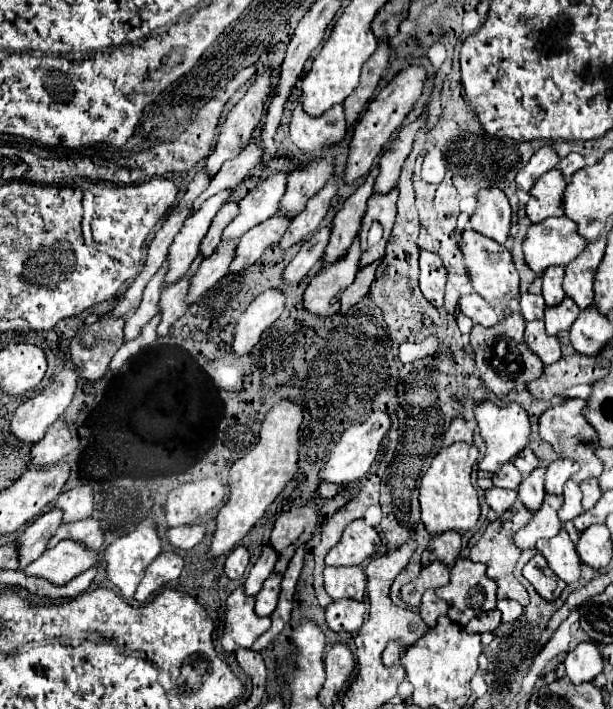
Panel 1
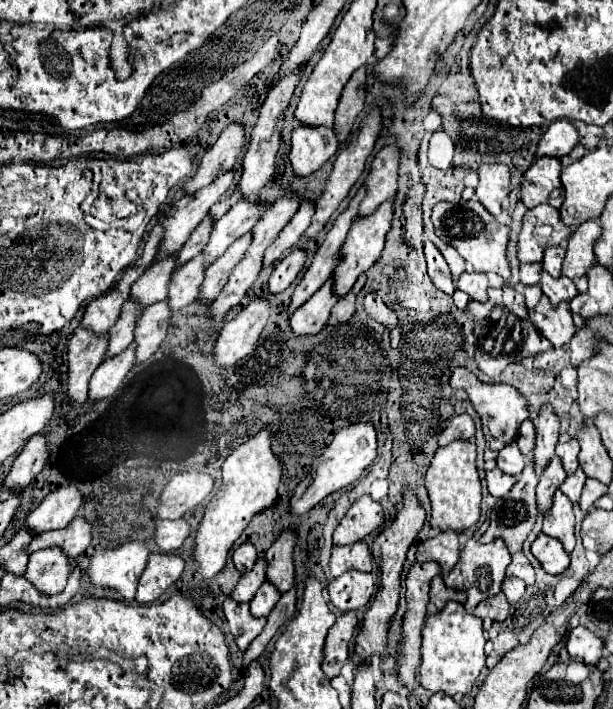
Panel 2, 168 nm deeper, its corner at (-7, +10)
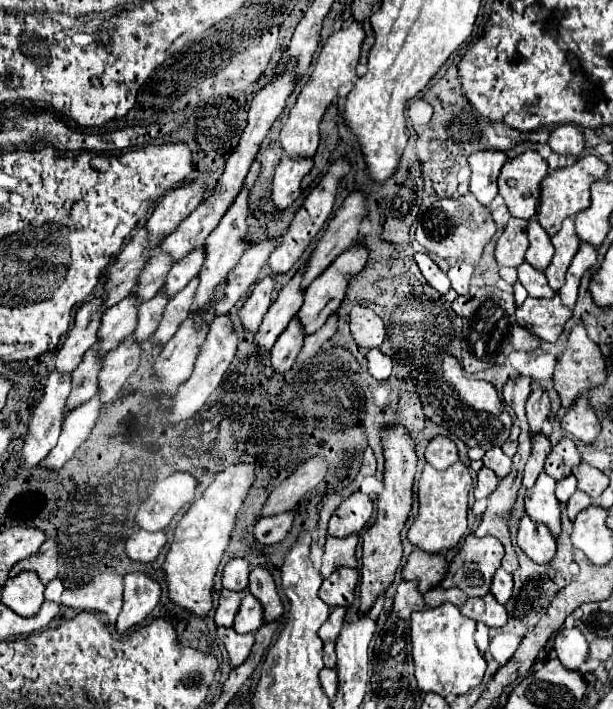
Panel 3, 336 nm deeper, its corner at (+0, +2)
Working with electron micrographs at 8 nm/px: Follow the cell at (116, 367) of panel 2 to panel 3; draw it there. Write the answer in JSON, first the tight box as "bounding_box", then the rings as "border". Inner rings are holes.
{"bounding_box":[41,394,101,470],"border":[[[97,394],[93,400],[89,400],[85,404],[79,404],[77,408],[73,408],[73,412],[69,412],[65,416],[59,442],[47,454],[47,458],[41,462],[43,468],[59,470],[75,454],[75,450],[89,438],[89,434],[95,426],[95,420],[99,416],[99,410],[101,410],[101,398],[99,396],[101,394]]]}

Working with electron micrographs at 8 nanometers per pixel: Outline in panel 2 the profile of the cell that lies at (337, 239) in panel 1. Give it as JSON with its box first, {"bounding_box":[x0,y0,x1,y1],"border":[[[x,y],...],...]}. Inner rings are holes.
{"bounding_box":[288,190,364,316],"border":[[[358,190],[358,194],[350,200],[348,208],[334,220],[334,226],[326,234],[324,244],[316,250],[316,254],[312,258],[312,264],[308,266],[300,284],[292,292],[292,298],[290,298],[290,304],[288,304],[288,316],[292,316],[330,278],[332,268],[336,266],[336,256],[338,256],[338,252],[340,252],[340,248],[346,240],[346,234],[348,234],[354,218],[356,218],[362,196],[364,196],[364,190]]]}

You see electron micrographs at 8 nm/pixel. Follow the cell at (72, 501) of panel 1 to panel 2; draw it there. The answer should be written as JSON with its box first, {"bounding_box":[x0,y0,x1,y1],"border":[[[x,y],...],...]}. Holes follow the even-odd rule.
{"bounding_box":[26,486,82,534],"border":[[[64,486],[42,500],[42,504],[32,510],[26,518],[26,528],[32,534],[42,534],[46,530],[66,528],[68,522],[76,516],[76,510],[82,504],[82,496],[76,488]]]}

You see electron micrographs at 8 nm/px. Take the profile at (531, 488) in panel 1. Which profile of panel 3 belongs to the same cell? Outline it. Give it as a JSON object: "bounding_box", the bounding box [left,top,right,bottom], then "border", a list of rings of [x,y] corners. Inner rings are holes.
{"bounding_box":[525,386,551,436],"border":[[[533,386],[533,392],[529,394],[525,408],[527,408],[531,436],[537,436],[537,432],[541,432],[543,422],[551,416],[551,402],[549,402],[547,392],[541,386]]]}

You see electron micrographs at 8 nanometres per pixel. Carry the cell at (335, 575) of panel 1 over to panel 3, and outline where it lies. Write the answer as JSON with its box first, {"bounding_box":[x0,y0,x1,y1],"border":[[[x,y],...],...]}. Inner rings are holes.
{"bounding_box":[321,536,357,578],"border":[[[327,536],[321,576],[329,578],[341,566],[357,568],[355,548],[357,548],[357,536],[349,536],[349,538],[331,538],[331,536]]]}

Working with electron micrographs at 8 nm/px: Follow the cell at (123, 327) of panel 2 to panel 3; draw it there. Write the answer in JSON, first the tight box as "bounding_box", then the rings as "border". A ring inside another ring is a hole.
{"bounding_box":[67,346,101,410],"border":[[[93,346],[73,370],[73,390],[67,400],[67,410],[73,410],[97,394],[97,372],[101,372],[101,360],[97,360],[97,346]]]}

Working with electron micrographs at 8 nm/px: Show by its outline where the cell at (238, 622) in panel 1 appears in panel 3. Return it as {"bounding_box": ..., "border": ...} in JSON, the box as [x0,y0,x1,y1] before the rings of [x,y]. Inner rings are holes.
{"bounding_box":[217,628,253,668],"border":[[[217,628],[217,636],[225,644],[225,650],[229,652],[229,664],[235,668],[245,662],[253,648],[253,634],[237,634],[233,628]]]}

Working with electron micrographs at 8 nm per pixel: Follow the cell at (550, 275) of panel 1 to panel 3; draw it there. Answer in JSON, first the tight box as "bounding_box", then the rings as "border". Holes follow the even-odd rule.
{"bounding_box":[525,220,553,272],"border":[[[529,220],[529,250],[525,260],[529,264],[533,264],[533,268],[537,268],[539,272],[545,272],[545,268],[549,266],[549,260],[553,260],[553,244],[549,234],[539,226],[537,220]]]}

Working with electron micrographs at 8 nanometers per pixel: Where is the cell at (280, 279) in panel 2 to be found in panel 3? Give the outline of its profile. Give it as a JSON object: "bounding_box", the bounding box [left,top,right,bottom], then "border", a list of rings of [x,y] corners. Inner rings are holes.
{"bounding_box":[239,276,275,332],"border":[[[265,276],[261,282],[255,284],[255,288],[253,288],[251,296],[247,298],[245,306],[239,310],[239,318],[241,318],[241,322],[247,330],[255,332],[259,328],[265,312],[269,310],[273,288],[275,288],[273,276]]]}

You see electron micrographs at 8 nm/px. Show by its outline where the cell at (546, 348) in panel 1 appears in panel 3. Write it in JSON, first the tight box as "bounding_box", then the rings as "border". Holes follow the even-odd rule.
{"bounding_box":[517,296,571,344],"border":[[[555,296],[551,300],[527,298],[517,308],[517,322],[539,336],[543,342],[555,344],[563,334],[565,322],[571,318],[571,310],[561,304],[561,298]]]}

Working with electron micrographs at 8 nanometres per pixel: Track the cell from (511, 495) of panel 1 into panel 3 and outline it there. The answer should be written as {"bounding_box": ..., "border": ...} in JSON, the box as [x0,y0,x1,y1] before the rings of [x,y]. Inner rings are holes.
{"bounding_box":[475,468,499,500],"border":[[[481,468],[481,472],[477,474],[477,486],[475,486],[475,498],[481,500],[481,498],[489,498],[491,492],[497,488],[499,484],[499,478],[495,476],[493,470],[489,468]]]}

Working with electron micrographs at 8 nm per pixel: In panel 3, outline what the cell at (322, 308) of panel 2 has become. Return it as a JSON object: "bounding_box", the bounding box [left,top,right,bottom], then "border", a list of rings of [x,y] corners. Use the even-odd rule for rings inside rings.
{"bounding_box":[271,316,305,372],"border":[[[295,316],[289,322],[287,330],[277,338],[275,346],[271,348],[271,364],[275,372],[287,372],[295,364],[295,358],[299,356],[303,342],[305,334],[301,334],[301,322]]]}

